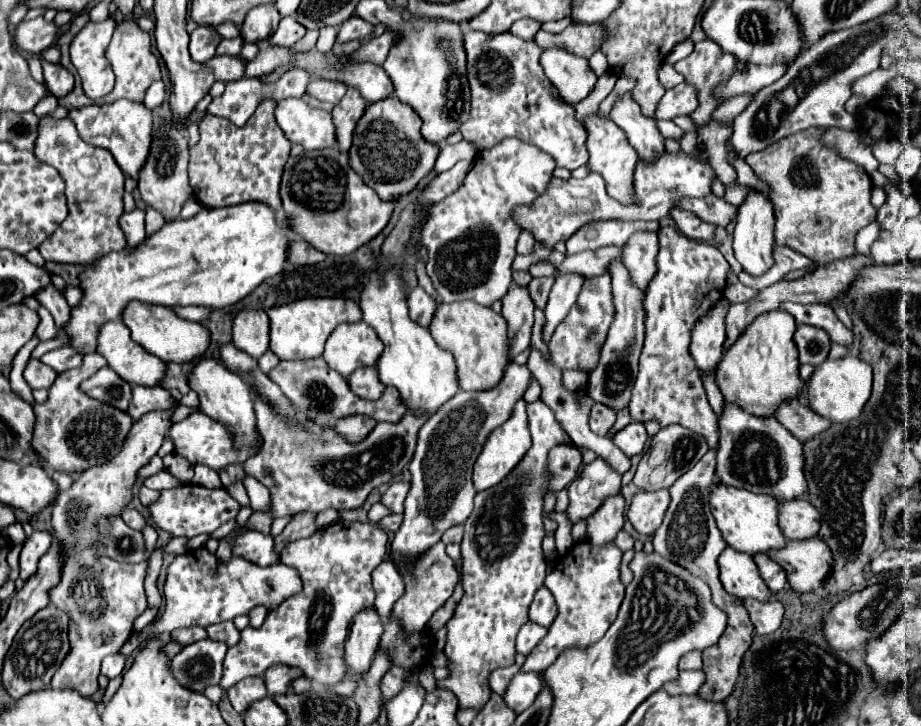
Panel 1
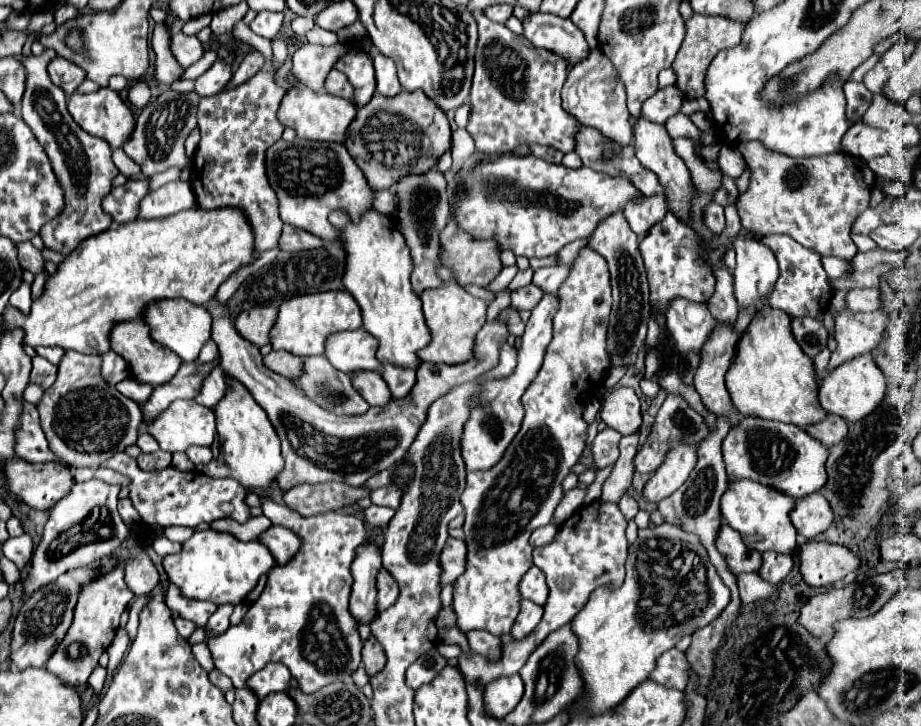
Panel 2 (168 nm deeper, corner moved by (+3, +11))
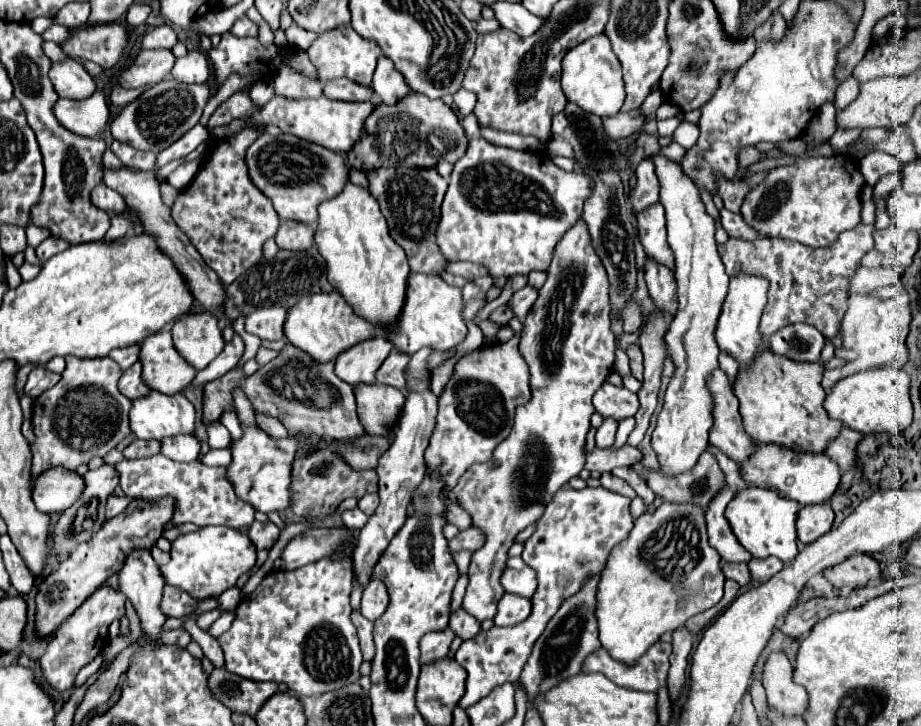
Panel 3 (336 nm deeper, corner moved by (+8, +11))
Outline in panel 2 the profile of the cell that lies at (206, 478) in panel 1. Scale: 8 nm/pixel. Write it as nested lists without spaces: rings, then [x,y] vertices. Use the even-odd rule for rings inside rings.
[[[189,447],[187,451],[187,457],[195,463],[195,465],[207,465],[211,461],[211,449],[209,447]]]

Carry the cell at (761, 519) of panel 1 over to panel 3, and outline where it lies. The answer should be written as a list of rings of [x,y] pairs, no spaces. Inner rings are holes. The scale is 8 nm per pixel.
[[[748,487],[740,491],[732,503],[726,509],[726,519],[738,537],[740,545],[752,553],[752,557],[762,559],[766,555],[764,551],[754,549],[784,549],[784,553],[768,553],[768,557],[778,557],[780,561],[788,563],[798,555],[798,537],[796,537],[796,513],[800,511],[800,505],[796,501],[790,501],[786,497],[780,497],[776,491],[760,489],[760,487]]]

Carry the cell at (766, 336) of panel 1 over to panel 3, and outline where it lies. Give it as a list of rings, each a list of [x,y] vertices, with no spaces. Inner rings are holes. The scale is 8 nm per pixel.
[[[764,341],[764,351],[756,357],[750,369],[746,369],[744,373],[738,373],[736,385],[734,385],[734,395],[740,401],[740,415],[744,419],[744,429],[748,431],[748,435],[756,443],[766,443],[766,445],[774,443],[774,445],[784,445],[796,451],[822,453],[828,441],[832,441],[832,437],[838,437],[842,429],[840,421],[830,419],[824,409],[826,391],[820,385],[822,373],[824,373],[824,367],[820,367],[820,363],[794,363],[786,357],[770,353],[768,343]]]

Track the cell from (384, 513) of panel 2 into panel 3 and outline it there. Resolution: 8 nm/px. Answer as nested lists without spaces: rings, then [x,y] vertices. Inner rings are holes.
[[[356,507],[352,511],[344,511],[342,513],[342,521],[344,521],[344,527],[348,527],[348,529],[362,529],[366,525],[368,517]]]

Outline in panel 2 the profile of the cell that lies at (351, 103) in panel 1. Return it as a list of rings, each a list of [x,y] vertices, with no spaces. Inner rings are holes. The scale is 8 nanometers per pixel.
[[[347,53],[341,61],[335,65],[341,73],[347,75],[349,83],[353,85],[353,103],[357,107],[363,107],[371,101],[371,95],[375,91],[375,75],[371,57],[365,53]]]

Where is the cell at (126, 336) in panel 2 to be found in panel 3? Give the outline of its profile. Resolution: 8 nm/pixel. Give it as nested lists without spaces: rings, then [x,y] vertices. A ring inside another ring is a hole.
[[[168,327],[162,329],[162,333],[144,339],[140,363],[144,367],[144,383],[164,395],[182,393],[192,383],[192,377],[196,377],[196,369],[188,365],[172,345]]]

